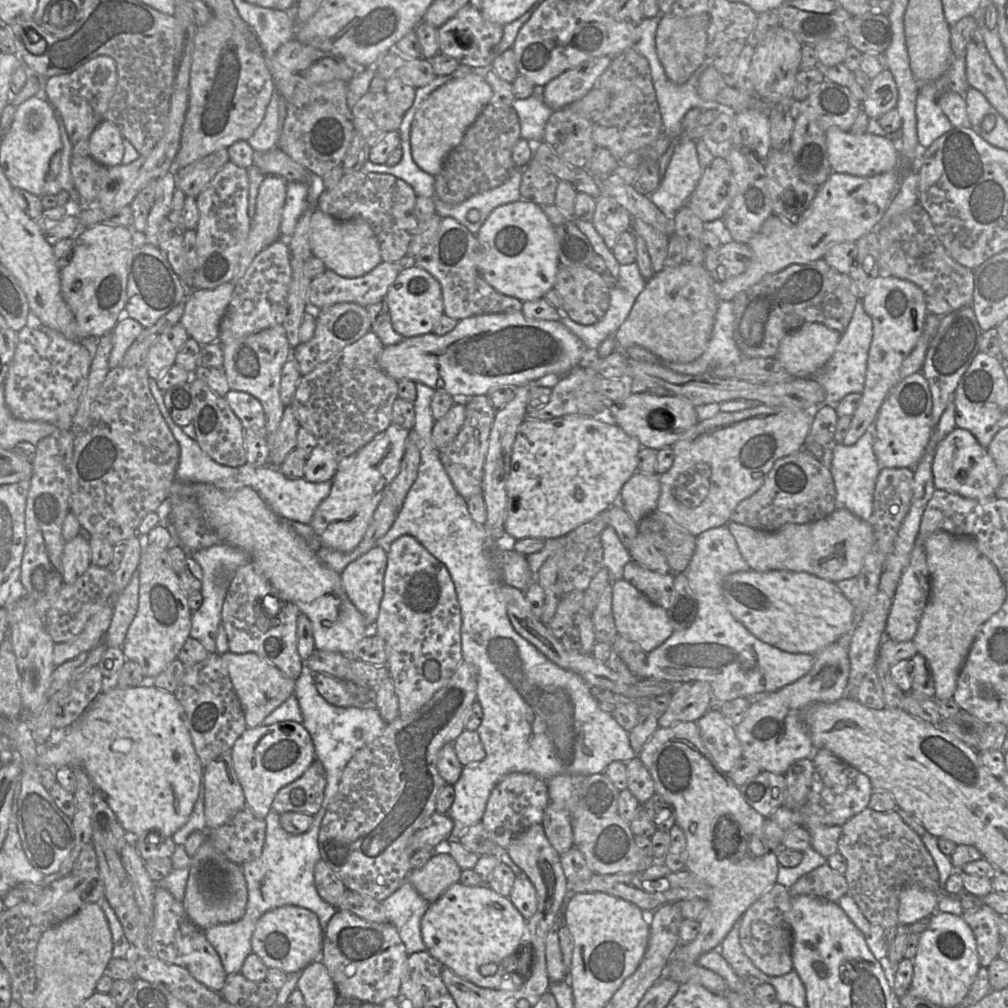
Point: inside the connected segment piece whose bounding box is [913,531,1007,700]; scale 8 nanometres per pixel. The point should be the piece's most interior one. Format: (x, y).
(966, 589)

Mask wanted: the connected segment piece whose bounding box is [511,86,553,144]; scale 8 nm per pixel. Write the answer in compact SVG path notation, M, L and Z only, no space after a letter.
M535 86L531 96L525 99L515 99L511 105L520 120L521 138L532 144L543 141L545 125L553 112L541 97L543 88Z

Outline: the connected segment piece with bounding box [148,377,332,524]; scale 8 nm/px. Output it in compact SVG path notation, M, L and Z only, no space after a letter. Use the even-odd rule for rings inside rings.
M149 377L148 386L162 417L180 447L180 457L175 473L175 481L208 483L224 492L234 492L242 487L248 486L254 489L265 501L267 506L281 518L288 521L310 524L315 510L329 495L332 481L313 483L305 480L304 477L288 479L278 468L270 465L256 467L246 463L242 466L230 467L218 464L200 448L195 439L187 436L182 430L182 427L178 426L172 420L164 404L163 391L158 387L156 380Z

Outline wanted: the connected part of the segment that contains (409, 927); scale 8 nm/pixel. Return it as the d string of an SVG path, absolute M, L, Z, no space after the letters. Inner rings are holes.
M405 881L392 895L381 902L388 922L393 924L408 955L427 951L421 935L421 919L430 906L413 885Z

